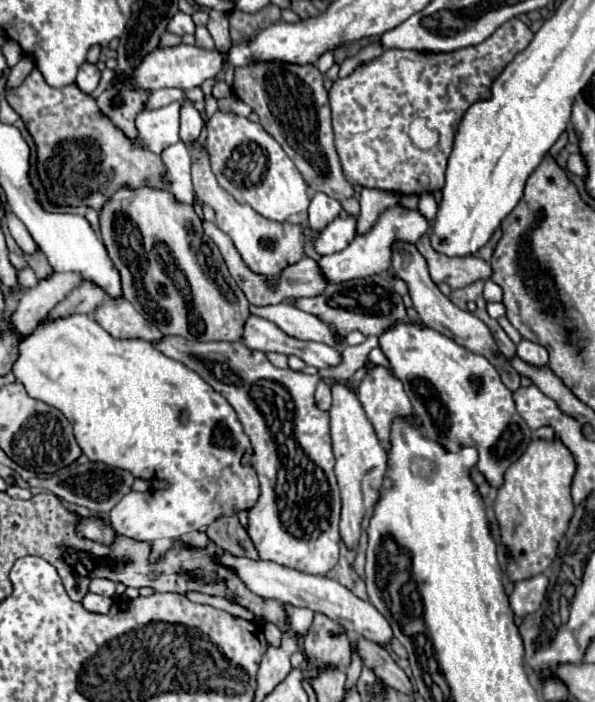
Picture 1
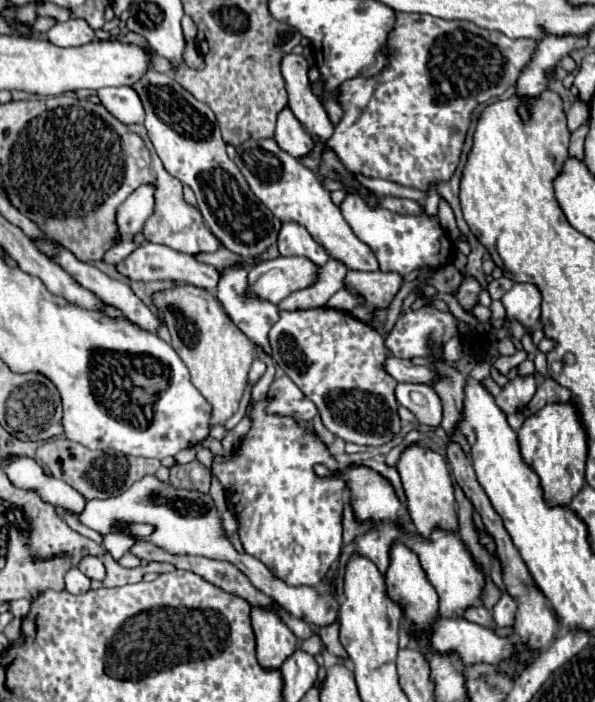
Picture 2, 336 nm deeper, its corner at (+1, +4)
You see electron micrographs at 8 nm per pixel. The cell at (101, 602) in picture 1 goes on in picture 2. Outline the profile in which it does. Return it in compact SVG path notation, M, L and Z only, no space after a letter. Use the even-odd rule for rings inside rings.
M70 568L66 572L66 590L70 594L84 594L90 590L90 578L84 576L78 568Z

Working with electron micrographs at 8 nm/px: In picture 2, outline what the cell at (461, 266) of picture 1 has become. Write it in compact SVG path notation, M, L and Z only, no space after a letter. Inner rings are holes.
M348 270L344 278L344 286L352 288L354 292L362 294L366 298L366 306L360 306L352 310L352 314L368 322L372 308L388 308L392 298L396 296L398 288L402 286L402 276L396 272L354 272Z

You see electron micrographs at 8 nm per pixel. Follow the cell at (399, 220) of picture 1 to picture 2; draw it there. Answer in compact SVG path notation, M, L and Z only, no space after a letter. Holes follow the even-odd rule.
M278 256L256 264L248 272L248 288L258 298L278 306L294 290L310 286L316 278L316 270L318 266L308 258Z

